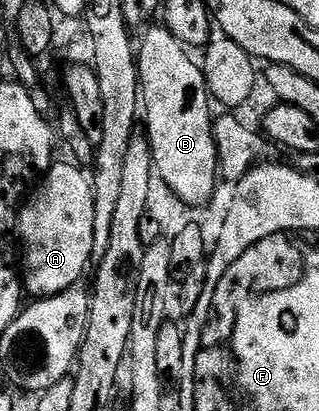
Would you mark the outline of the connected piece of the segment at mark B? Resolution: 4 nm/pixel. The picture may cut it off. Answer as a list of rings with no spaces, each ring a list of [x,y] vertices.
[[[162,24],[152,25],[143,43],[137,46],[139,89],[141,91],[141,110],[147,113],[145,137],[151,143],[153,170],[163,177],[163,182],[187,206],[199,206],[215,194],[215,178],[220,177],[219,161],[215,137],[211,131],[213,125],[212,103],[209,101],[207,81],[202,65],[190,58],[188,47],[184,46],[168,32]]]

